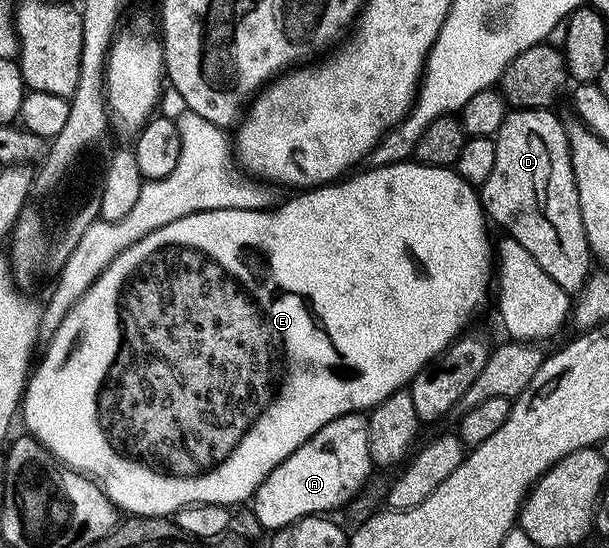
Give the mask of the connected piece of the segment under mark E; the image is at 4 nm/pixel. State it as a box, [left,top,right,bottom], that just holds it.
[21,162,493,518]

